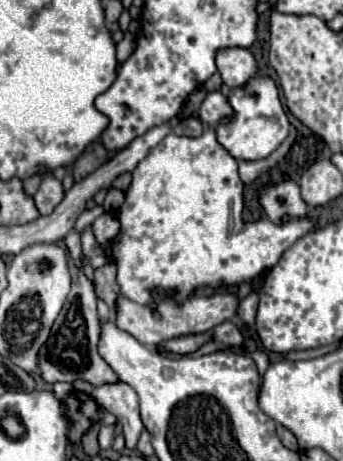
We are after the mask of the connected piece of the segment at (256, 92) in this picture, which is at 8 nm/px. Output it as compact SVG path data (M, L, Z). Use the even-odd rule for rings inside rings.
M264 76L250 78L244 88L232 90L232 94L228 96L228 102L236 110L236 116L230 122L220 124L216 128L216 134L218 134L220 146L238 162L268 158L288 136L290 122L284 112L284 106L280 104L278 88L270 78L264 78Z

